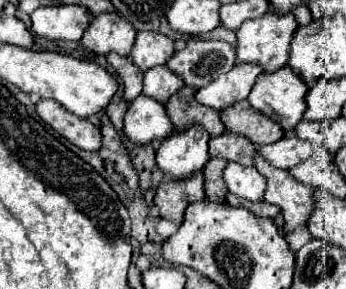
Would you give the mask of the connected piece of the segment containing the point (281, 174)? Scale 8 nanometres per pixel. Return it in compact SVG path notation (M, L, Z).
M259 152L255 154L253 166L267 178L267 192L263 200L281 206L281 212L285 216L285 232L289 234L295 228L307 224L315 204L313 190L309 186L303 186L303 182L297 182L287 170L271 166L271 162L267 162Z

